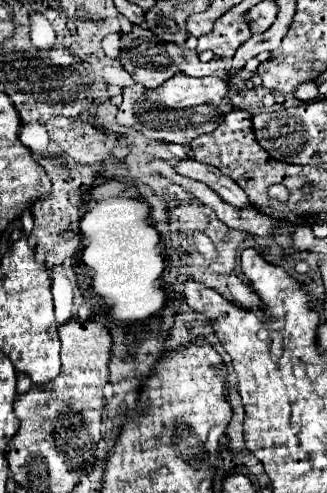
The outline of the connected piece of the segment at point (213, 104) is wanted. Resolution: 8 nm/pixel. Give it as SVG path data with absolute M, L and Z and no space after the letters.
M177 72L173 78L165 80L157 88L133 84L123 90L123 102L117 112L117 122L143 132L151 140L189 144L193 138L213 132L223 116L233 110L227 90L229 86L223 78L189 78L183 72Z

